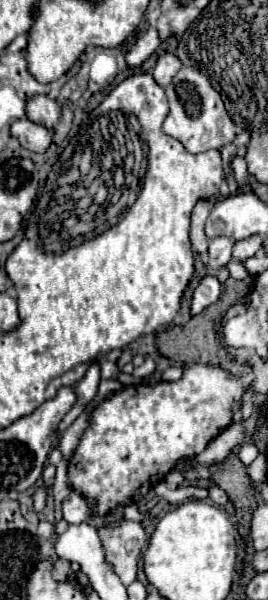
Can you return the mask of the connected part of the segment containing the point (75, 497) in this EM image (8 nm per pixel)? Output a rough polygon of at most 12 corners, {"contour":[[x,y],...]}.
{"contour":[[75,491],[61,509],[67,523],[83,523],[91,517],[91,503]]}

